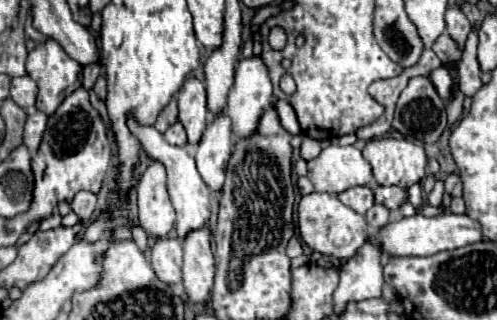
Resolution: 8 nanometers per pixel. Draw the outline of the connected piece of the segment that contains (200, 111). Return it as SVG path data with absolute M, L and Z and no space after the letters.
M187 78L177 94L179 102L179 122L187 130L187 138L191 144L199 142L205 130L207 118L207 98L205 98L205 84L197 78Z

